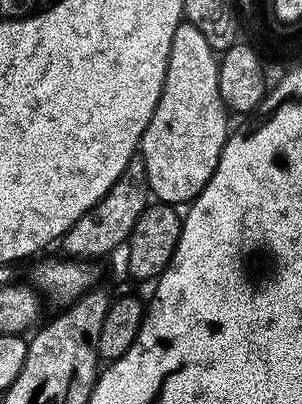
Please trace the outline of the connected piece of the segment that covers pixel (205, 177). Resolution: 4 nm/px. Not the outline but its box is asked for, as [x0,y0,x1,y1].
[141,22,229,206]

